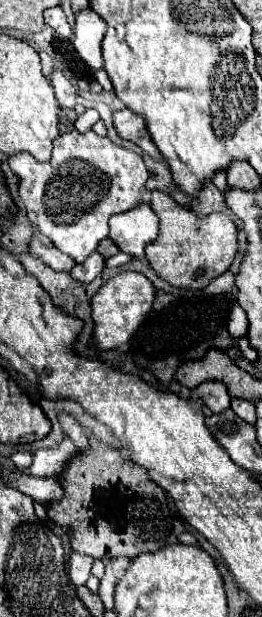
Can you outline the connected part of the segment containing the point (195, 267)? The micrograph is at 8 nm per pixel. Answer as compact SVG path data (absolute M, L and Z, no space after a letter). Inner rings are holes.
M152 191L150 207L160 219L160 233L156 241L146 245L146 259L160 279L168 281L172 287L204 289L212 279L228 271L238 251L236 225L228 215L212 213L198 217L190 209L176 205L174 199L162 191Z

